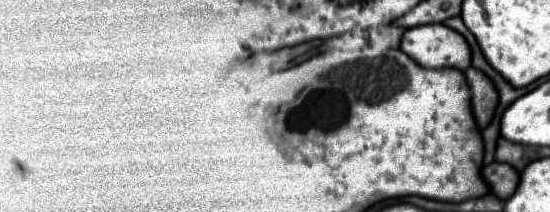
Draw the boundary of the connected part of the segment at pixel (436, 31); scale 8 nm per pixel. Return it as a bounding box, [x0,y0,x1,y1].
[400,25,472,69]

